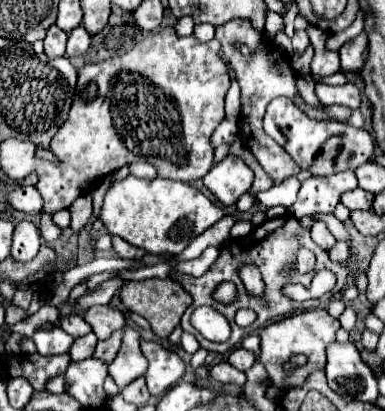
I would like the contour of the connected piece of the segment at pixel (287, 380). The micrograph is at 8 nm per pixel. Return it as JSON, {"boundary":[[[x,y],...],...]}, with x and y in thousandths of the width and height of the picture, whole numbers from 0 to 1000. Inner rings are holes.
{"boundary":[[[816,752],[816,757],[779,757],[764,762],[758,771],[743,771],[732,781],[712,781],[696,796],[681,800],[675,825],[681,825],[681,859],[675,878],[691,893],[701,927],[712,942],[748,951],[758,942],[779,942],[805,908],[831,903],[847,893],[847,844],[873,830],[873,805],[883,800],[883,781],[857,771],[847,752]],[[758,859],[790,859],[800,869],[800,888],[769,898],[758,912],[743,912],[732,888],[753,873]]]}

